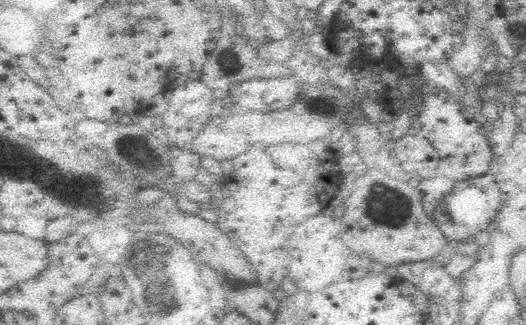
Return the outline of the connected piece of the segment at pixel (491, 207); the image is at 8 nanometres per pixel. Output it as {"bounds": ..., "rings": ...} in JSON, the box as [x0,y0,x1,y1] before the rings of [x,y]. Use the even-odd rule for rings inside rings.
{"bounds":[431,173,501,239],"rings":[[[493,173],[468,176],[456,182],[444,200],[438,204],[431,219],[437,223],[444,236],[452,236],[452,239],[475,237],[483,239],[494,220],[500,199],[501,192],[499,192]]]}

